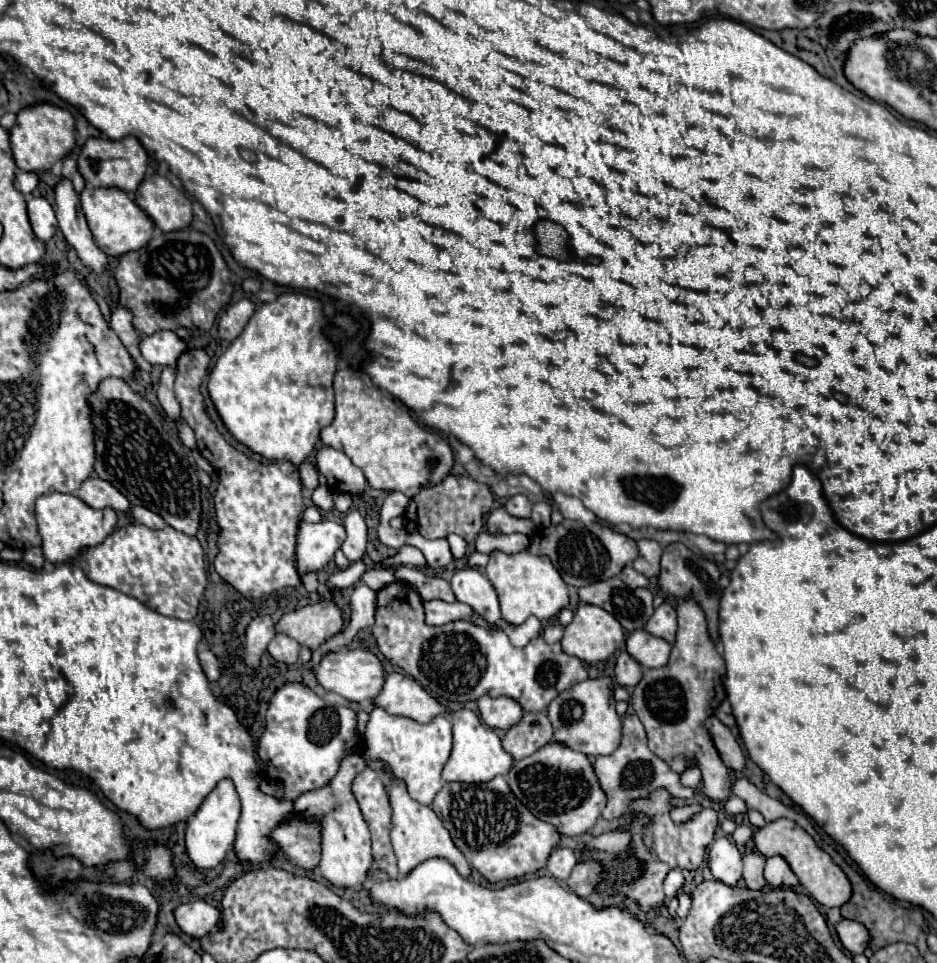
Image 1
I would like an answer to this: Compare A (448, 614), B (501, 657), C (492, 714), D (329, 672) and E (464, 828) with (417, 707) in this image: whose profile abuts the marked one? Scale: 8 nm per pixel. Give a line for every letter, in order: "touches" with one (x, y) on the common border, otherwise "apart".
A: apart
B: touches (419, 683)
C: apart
D: touches (381, 687)
E: apart

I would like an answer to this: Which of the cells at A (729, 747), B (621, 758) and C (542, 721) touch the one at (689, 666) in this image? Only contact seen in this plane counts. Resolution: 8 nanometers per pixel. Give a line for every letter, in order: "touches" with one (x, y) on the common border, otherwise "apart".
A: touches (713, 743)
B: touches (649, 746)
C: apart

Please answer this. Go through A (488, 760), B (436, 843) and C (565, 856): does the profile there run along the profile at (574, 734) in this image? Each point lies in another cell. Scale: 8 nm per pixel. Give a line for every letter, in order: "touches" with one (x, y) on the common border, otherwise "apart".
A: apart
B: apart
C: apart

